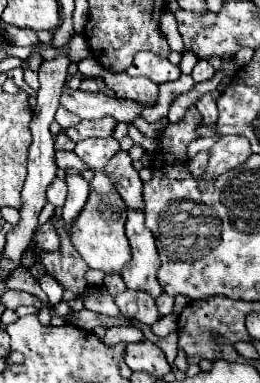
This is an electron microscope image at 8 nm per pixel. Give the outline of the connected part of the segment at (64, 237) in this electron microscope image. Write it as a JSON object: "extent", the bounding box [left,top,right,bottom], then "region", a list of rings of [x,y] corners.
{"extent":[39,217,88,295],"region":[[[52,217],[58,235],[60,235],[60,251],[54,253],[39,253],[42,263],[46,265],[46,273],[56,277],[65,290],[72,291],[76,295],[82,295],[86,291],[84,273],[88,271],[88,265],[80,257],[80,253],[74,249],[70,235],[64,233],[64,227],[58,217]]]}

